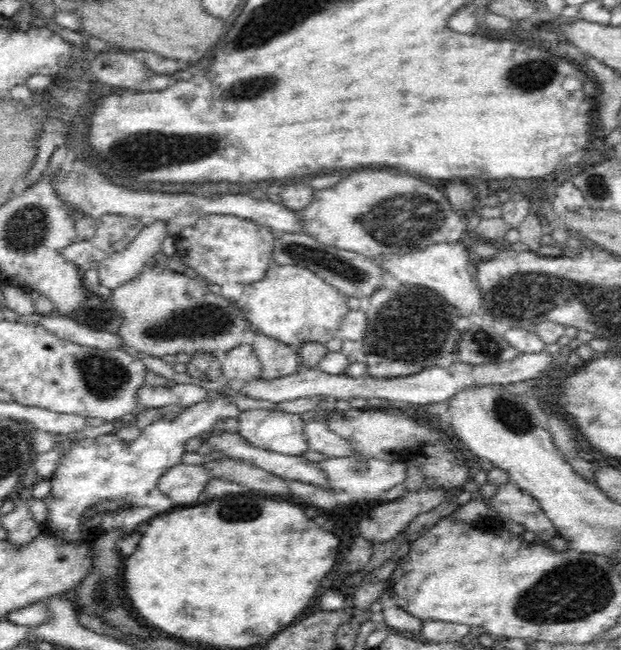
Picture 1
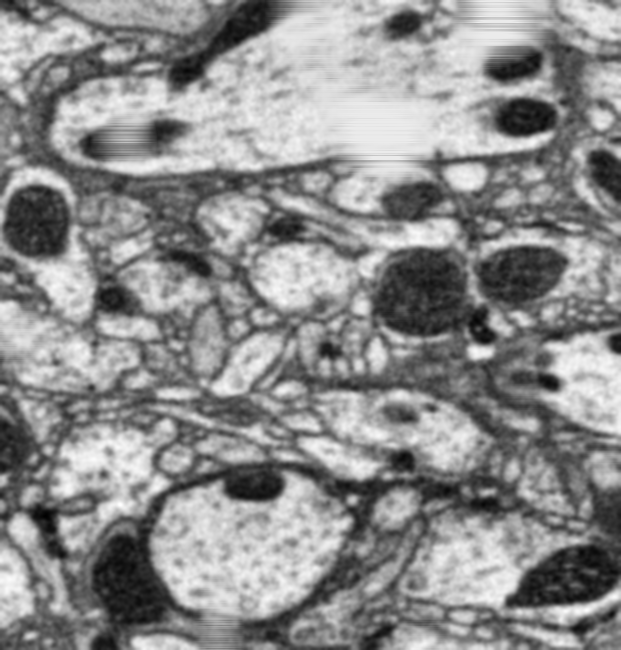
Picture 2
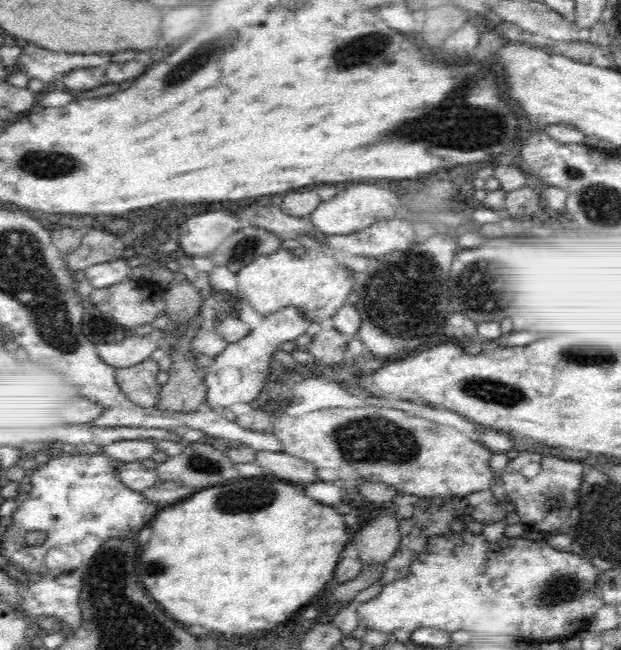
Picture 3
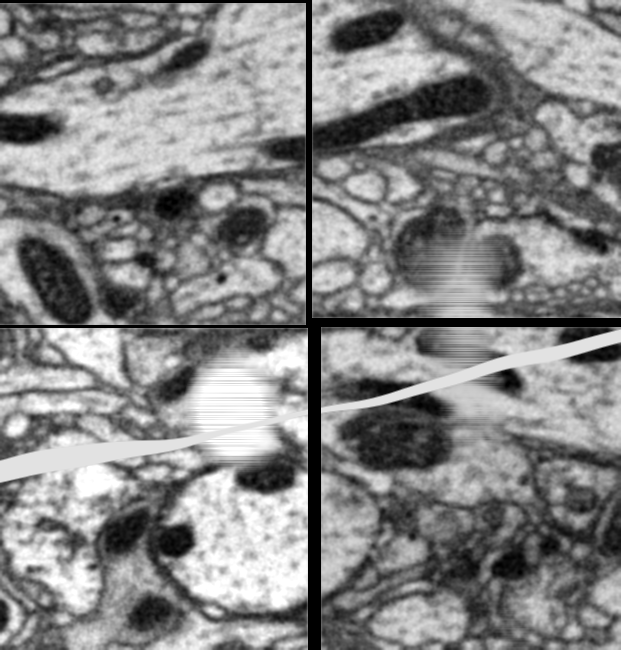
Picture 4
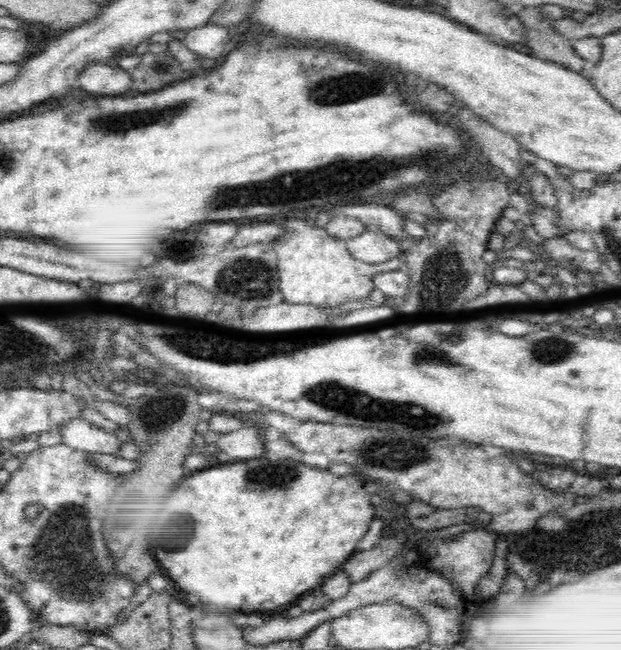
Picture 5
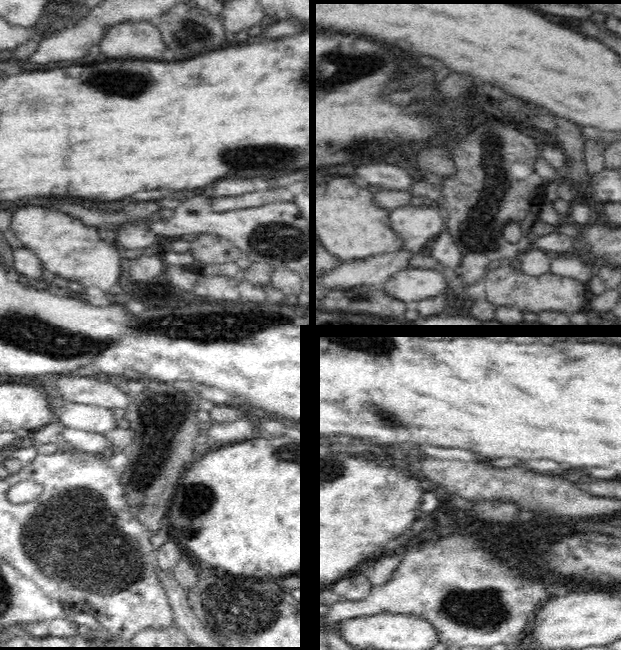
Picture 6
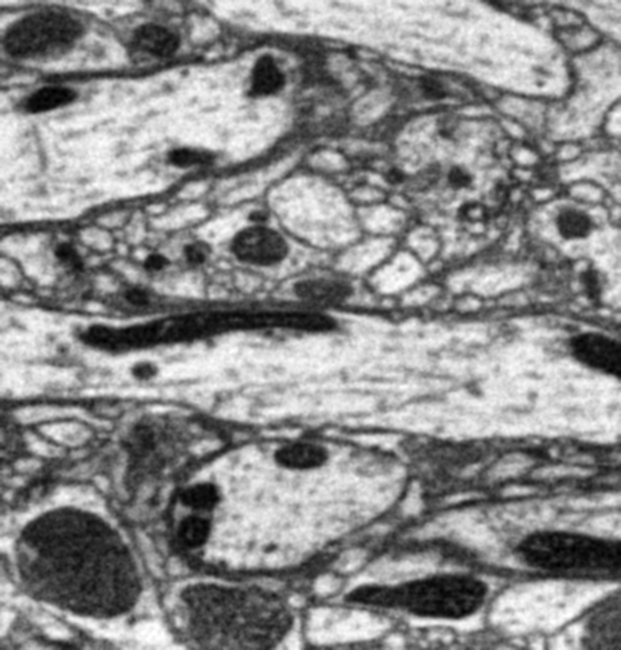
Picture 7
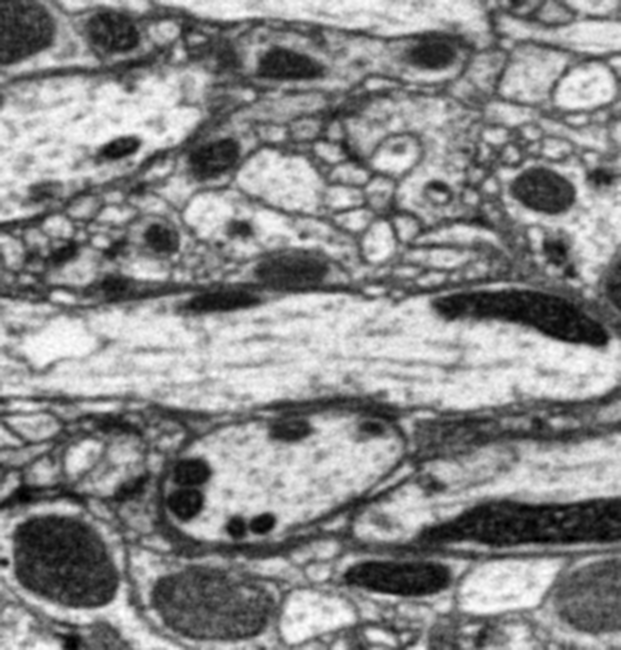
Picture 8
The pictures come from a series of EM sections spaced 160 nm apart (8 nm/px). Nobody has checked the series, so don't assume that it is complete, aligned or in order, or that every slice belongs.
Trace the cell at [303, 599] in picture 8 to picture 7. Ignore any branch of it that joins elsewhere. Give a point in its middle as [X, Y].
[325, 627]

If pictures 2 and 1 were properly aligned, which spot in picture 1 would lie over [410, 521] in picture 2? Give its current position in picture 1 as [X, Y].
[399, 542]

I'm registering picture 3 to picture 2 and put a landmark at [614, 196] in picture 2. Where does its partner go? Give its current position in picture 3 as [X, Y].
[590, 206]

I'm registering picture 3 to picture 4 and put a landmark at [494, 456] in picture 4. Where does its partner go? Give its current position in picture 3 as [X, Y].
[468, 461]

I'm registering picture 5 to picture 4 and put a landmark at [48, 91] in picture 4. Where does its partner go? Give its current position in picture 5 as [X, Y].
[59, 125]

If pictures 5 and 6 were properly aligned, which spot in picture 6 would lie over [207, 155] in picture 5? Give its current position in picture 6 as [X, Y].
[239, 115]

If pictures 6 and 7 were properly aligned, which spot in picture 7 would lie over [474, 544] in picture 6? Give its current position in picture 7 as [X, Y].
[450, 525]

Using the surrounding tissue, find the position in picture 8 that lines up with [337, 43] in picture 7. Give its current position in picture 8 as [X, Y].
[296, 23]

